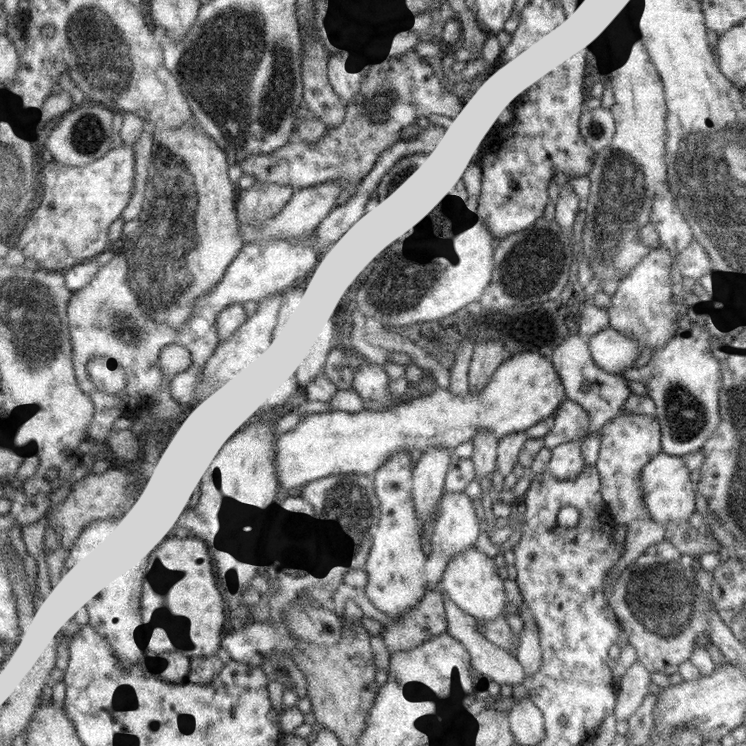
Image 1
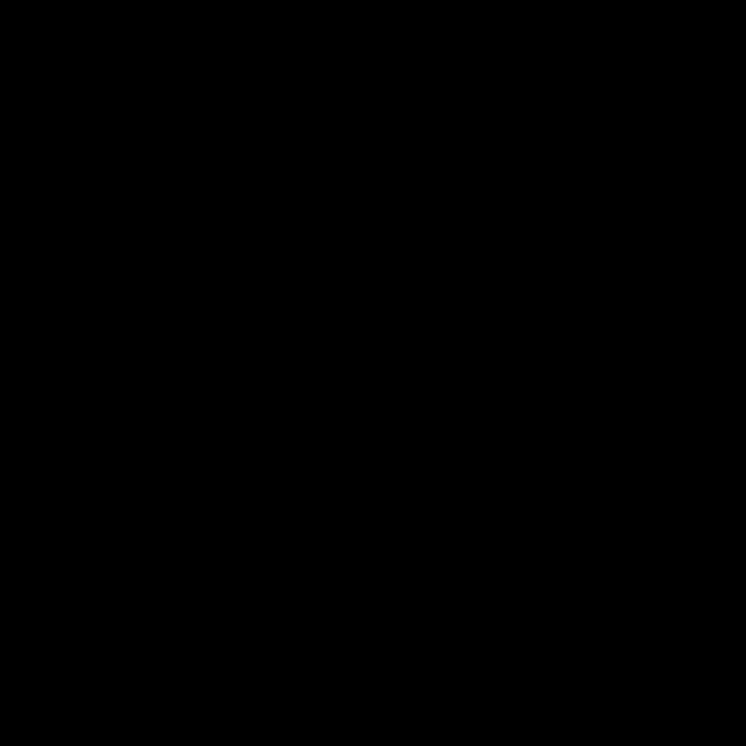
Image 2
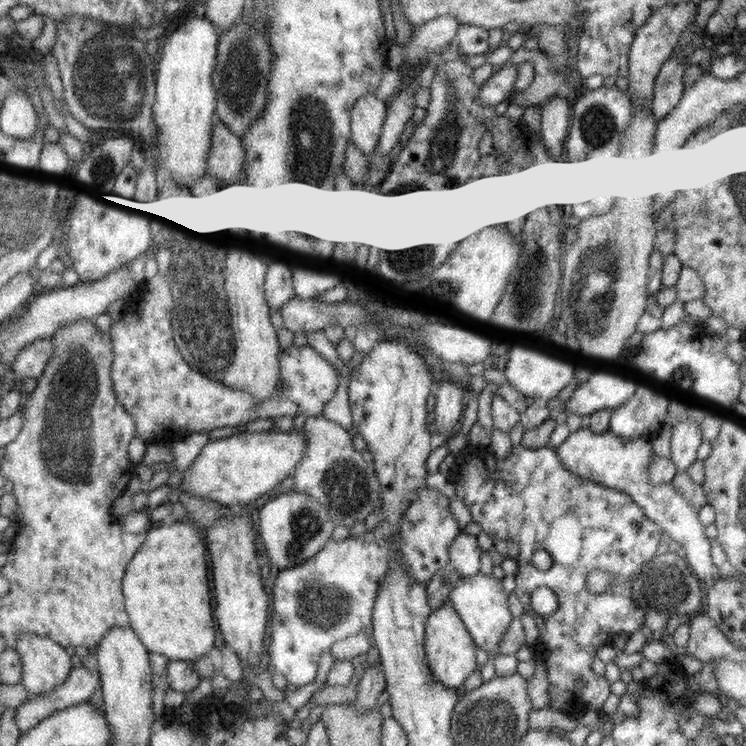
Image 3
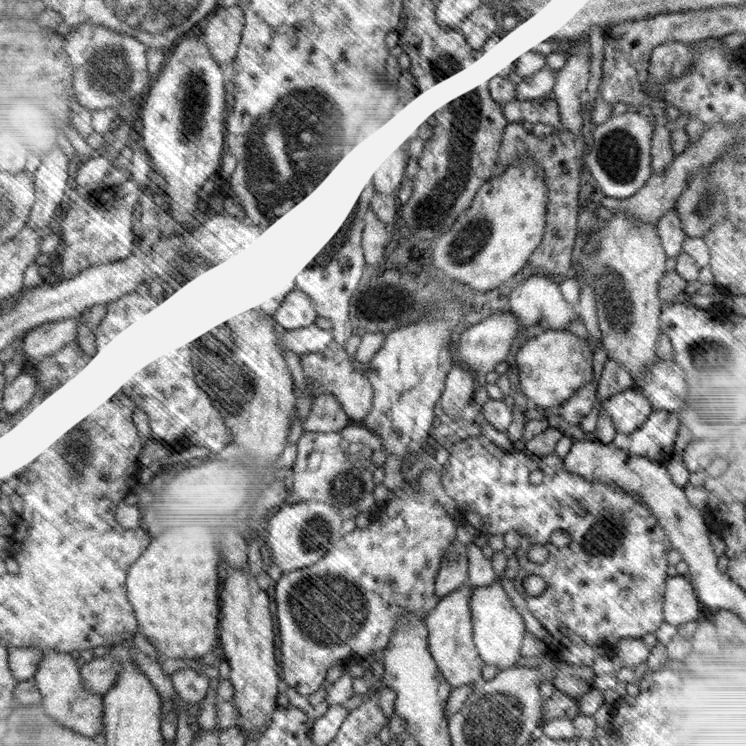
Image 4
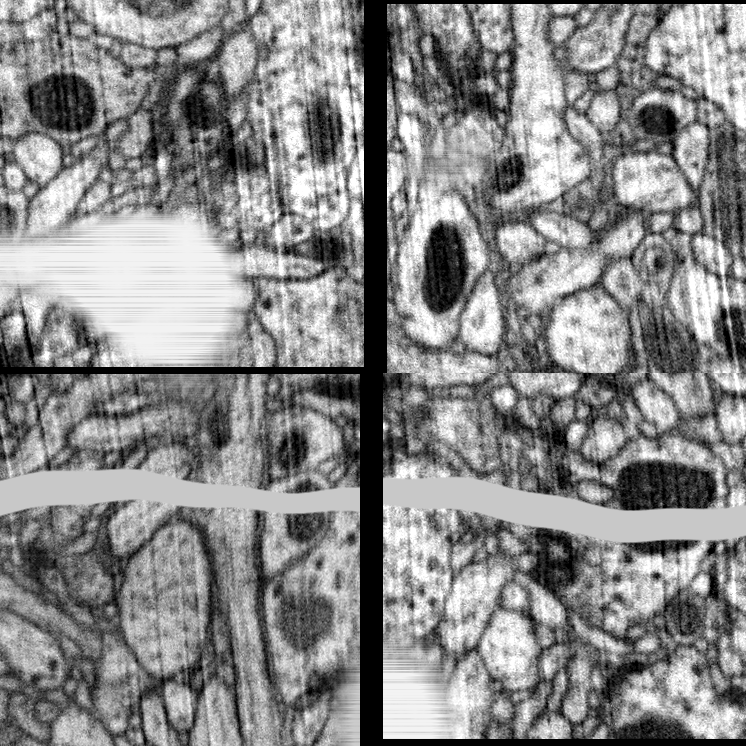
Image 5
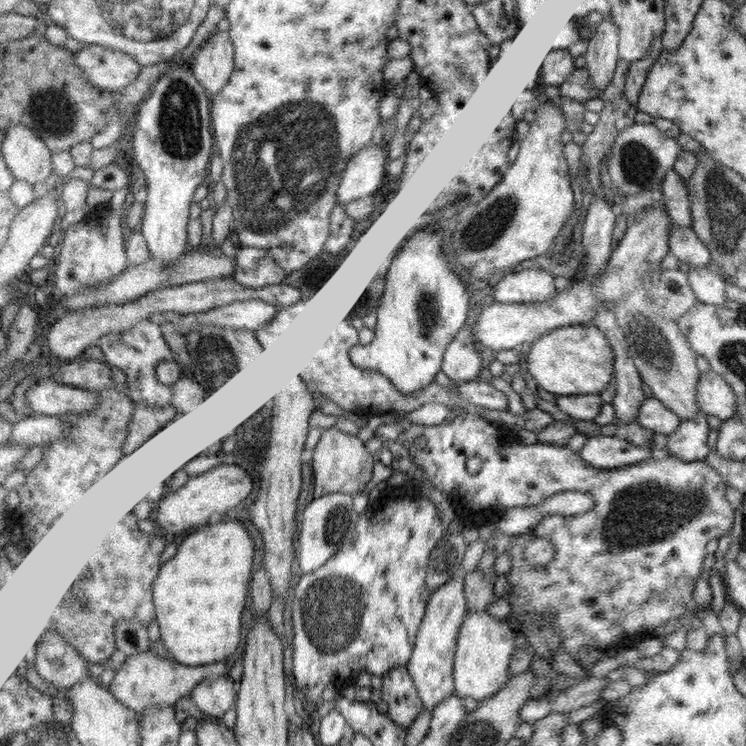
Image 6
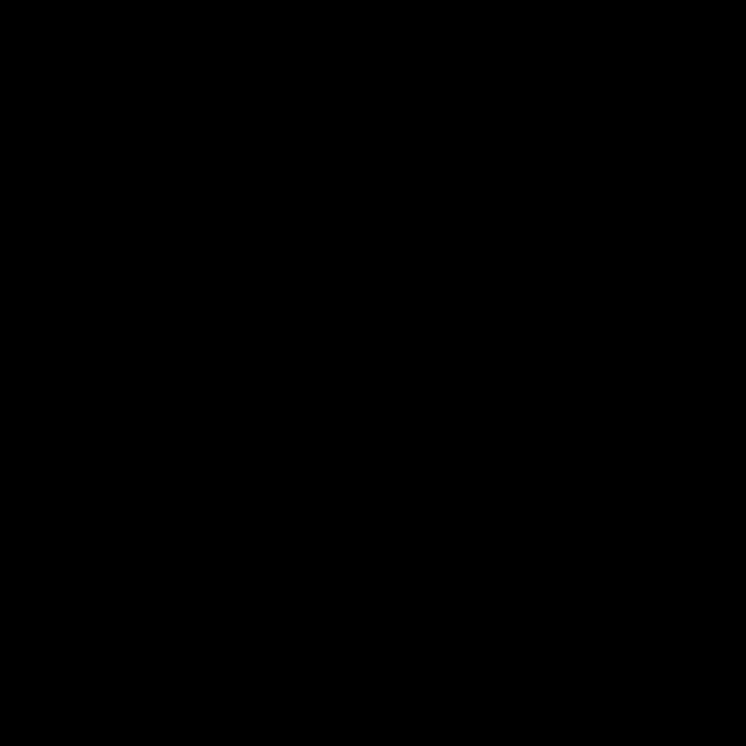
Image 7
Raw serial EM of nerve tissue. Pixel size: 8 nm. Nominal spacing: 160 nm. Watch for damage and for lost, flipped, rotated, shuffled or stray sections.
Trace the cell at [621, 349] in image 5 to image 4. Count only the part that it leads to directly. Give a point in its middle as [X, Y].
[551, 367]

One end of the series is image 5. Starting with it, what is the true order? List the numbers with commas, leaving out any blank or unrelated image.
5, 6, 4, 3, 1

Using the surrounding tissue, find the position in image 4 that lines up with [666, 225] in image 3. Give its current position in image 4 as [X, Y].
[680, 205]

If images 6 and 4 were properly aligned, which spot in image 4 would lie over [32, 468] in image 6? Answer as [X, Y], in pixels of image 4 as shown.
[44, 487]

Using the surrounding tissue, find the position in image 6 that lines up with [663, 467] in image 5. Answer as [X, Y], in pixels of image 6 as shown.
[676, 479]

